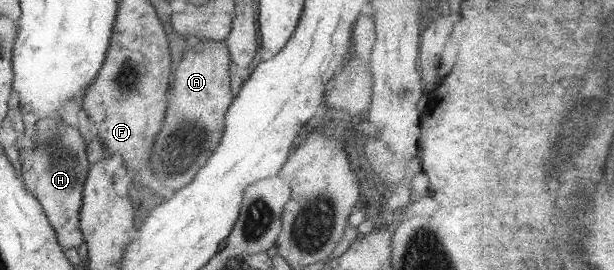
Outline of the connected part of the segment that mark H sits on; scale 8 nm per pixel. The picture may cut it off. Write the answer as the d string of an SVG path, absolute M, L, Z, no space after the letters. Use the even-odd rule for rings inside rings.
M66 124L57 129L57 136L49 142L33 142L18 149L21 180L25 189L40 203L47 221L54 229L57 243L65 251L78 248L83 242L79 229L79 210L83 184L90 165L86 159L86 147L78 130Z

